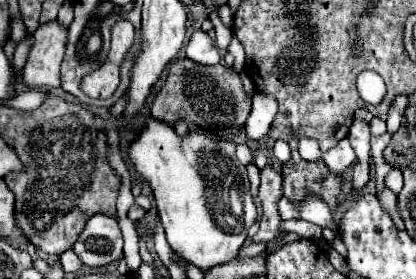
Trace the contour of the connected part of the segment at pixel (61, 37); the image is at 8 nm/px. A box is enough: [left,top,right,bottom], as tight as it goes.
[23,20,67,88]

